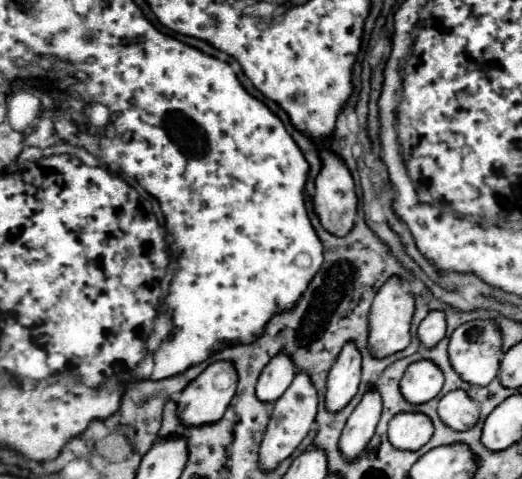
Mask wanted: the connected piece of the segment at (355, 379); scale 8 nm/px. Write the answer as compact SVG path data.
M345 344L341 356L337 358L327 376L325 410L333 414L343 410L357 394L359 380L361 380L361 354L357 352L357 348L353 348L353 344Z

